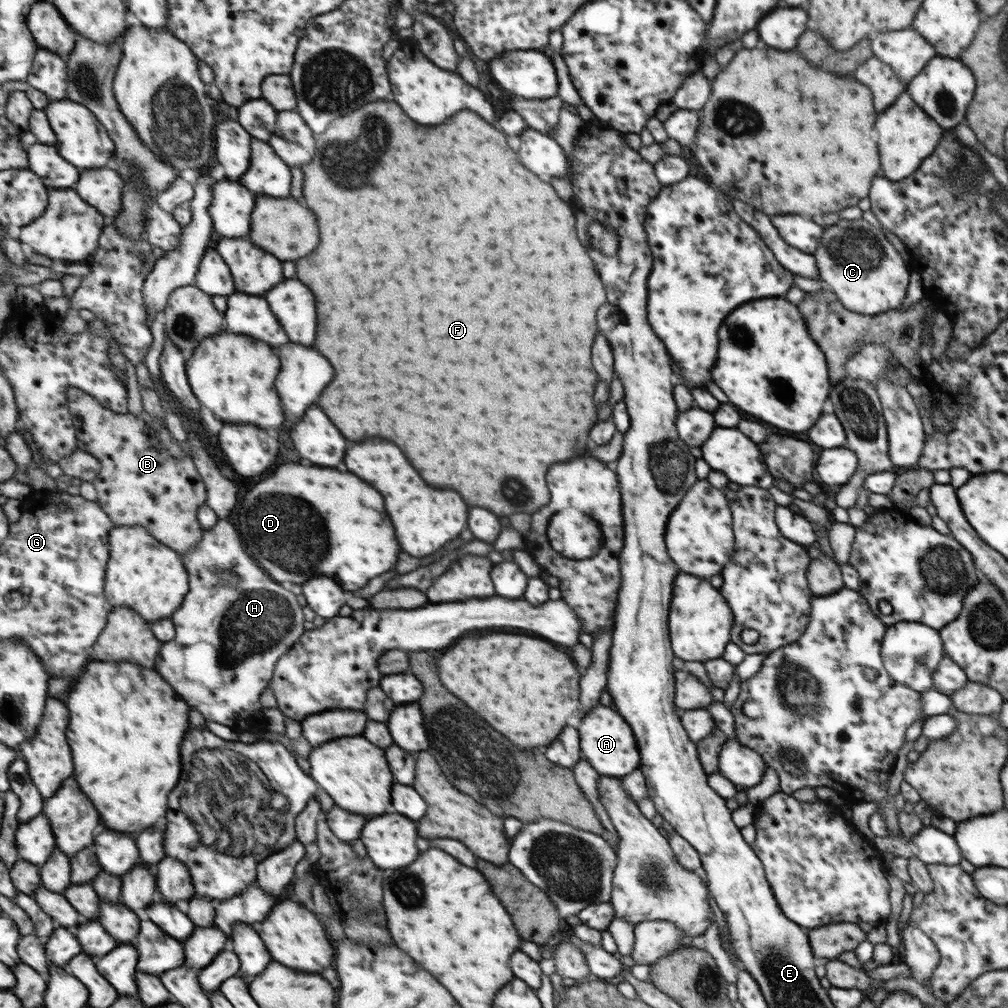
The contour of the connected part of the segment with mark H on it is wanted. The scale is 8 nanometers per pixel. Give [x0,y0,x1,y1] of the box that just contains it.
[157,519,307,734]

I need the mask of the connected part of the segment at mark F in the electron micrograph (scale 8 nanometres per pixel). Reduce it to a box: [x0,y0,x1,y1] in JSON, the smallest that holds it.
[298,100,606,516]

